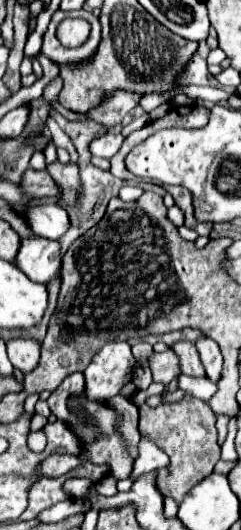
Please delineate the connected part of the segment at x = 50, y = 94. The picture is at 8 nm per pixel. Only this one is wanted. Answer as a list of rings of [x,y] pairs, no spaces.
[[[56,77],[54,81],[50,81],[50,83],[46,85],[46,89],[44,89],[44,99],[52,103],[54,99],[58,99],[60,89],[62,89],[62,81],[60,81],[60,77]]]

